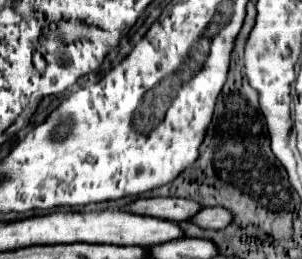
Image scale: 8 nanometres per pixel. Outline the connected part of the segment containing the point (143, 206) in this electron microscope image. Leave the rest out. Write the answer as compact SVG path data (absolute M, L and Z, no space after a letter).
M136 198L128 206L124 206L124 210L130 214L184 222L194 212L198 212L200 206L192 200L182 200L182 198Z

